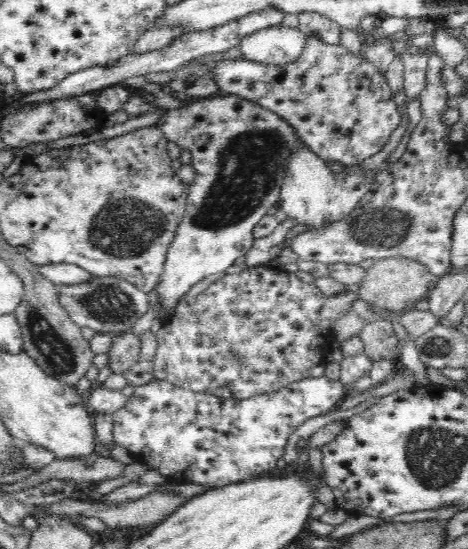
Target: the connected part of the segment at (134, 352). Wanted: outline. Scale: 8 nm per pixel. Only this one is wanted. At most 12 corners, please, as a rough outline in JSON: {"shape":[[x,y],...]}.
{"shape":[[115,335],[108,352],[111,373],[139,361],[140,337]]}

